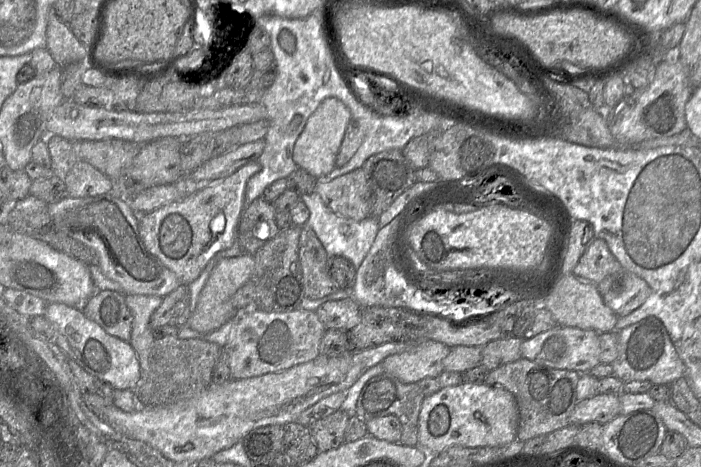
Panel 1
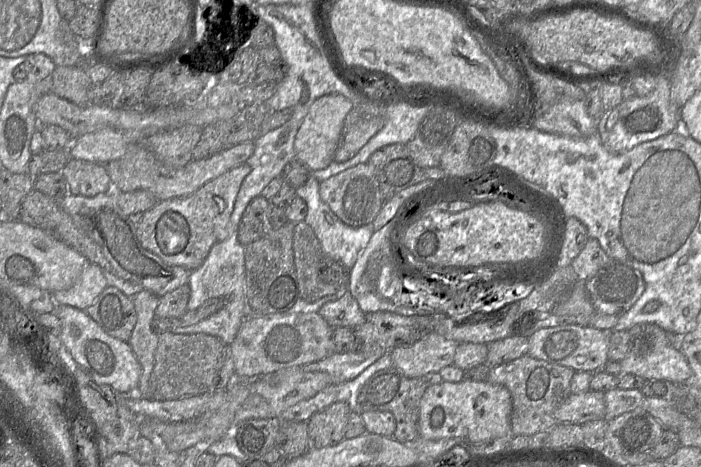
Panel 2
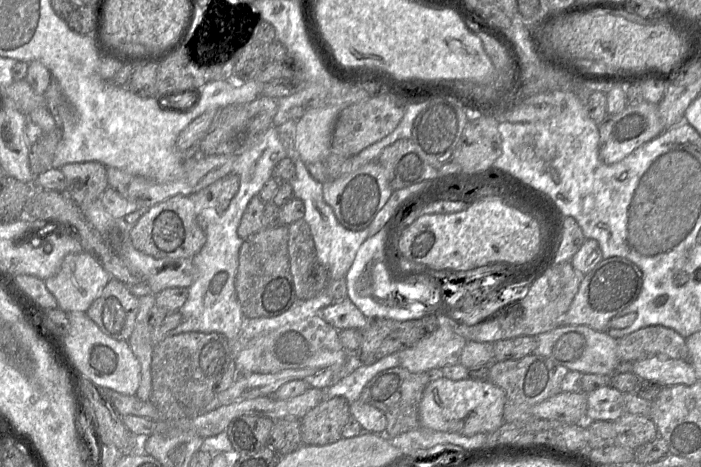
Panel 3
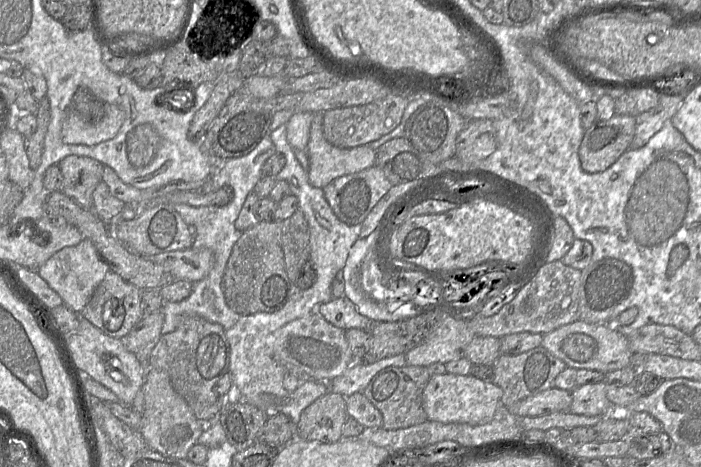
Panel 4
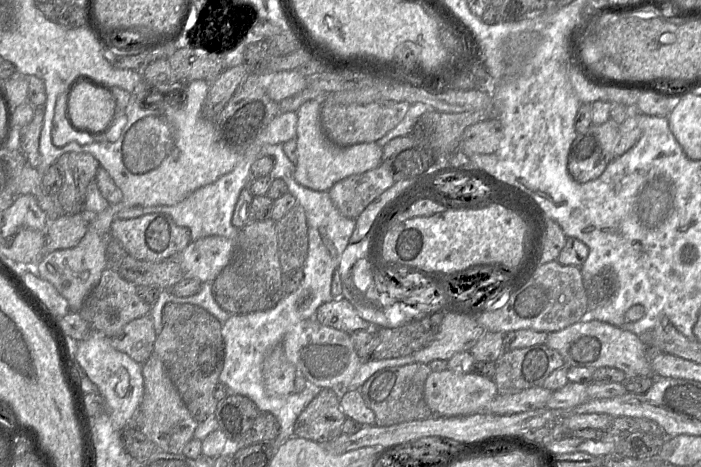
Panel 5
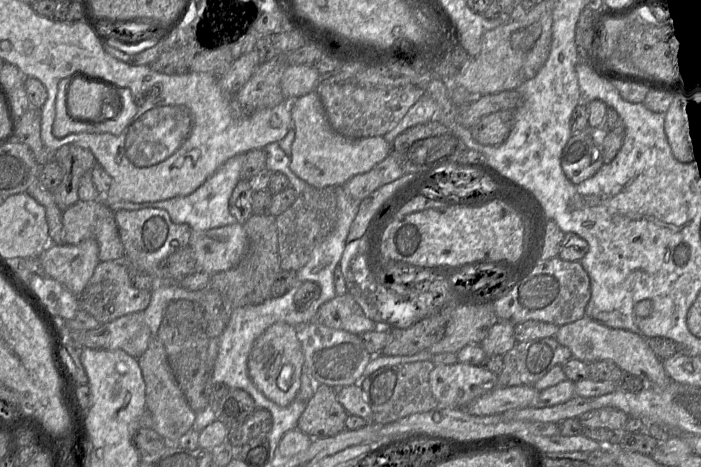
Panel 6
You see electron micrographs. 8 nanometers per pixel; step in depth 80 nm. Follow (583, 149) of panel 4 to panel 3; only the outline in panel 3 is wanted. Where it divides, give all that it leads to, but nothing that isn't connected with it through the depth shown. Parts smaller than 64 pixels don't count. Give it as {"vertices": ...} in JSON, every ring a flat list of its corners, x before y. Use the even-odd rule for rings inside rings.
{"vertices":[[643,101,638,105,627,105,616,114,607,114,598,124,599,158,604,164,614,163,635,149,660,135,666,127,659,117,658,105]]}

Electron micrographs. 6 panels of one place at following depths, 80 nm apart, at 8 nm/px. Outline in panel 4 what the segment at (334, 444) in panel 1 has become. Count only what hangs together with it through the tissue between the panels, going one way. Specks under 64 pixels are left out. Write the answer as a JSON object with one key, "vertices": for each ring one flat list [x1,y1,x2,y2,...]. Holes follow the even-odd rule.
{"vertices":[[327,392,301,413,296,425,296,437,333,443,342,438,342,428,348,418,346,397]]}

